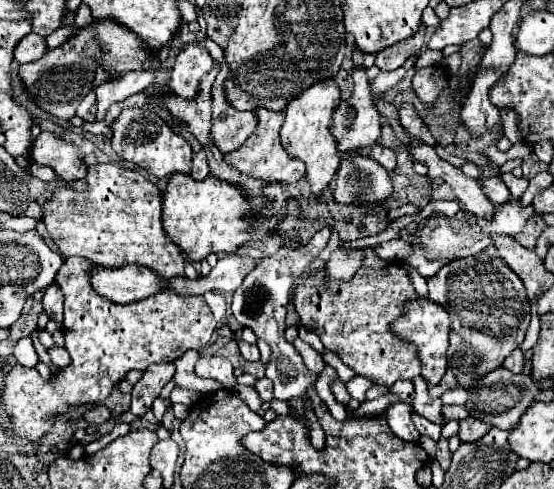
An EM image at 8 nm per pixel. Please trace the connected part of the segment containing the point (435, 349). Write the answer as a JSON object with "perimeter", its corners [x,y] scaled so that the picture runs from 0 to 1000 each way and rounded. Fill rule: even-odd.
{"perimeter":[[[751,609],[736,613],[729,622],[729,642],[722,654],[708,663],[708,683],[726,691],[736,703],[747,703],[755,716],[755,732],[762,740],[762,773],[769,773],[780,785],[791,785],[805,761],[809,748],[809,703],[812,703],[812,646],[809,638],[773,609]]]}

